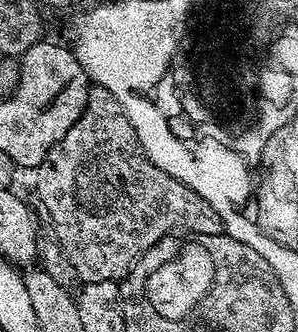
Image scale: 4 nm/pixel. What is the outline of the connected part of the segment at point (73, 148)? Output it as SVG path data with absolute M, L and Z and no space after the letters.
M94 85L83 108L83 116L47 152L43 164L35 168L37 191L35 197L47 206L53 221L55 236L62 246L67 260L74 266L76 277L82 283L117 282L124 279L133 265L152 248L156 242L184 232L189 236L220 234L223 227L212 208L191 188L176 182L171 175L156 169L141 153L137 145L137 132L121 105L107 88Z

